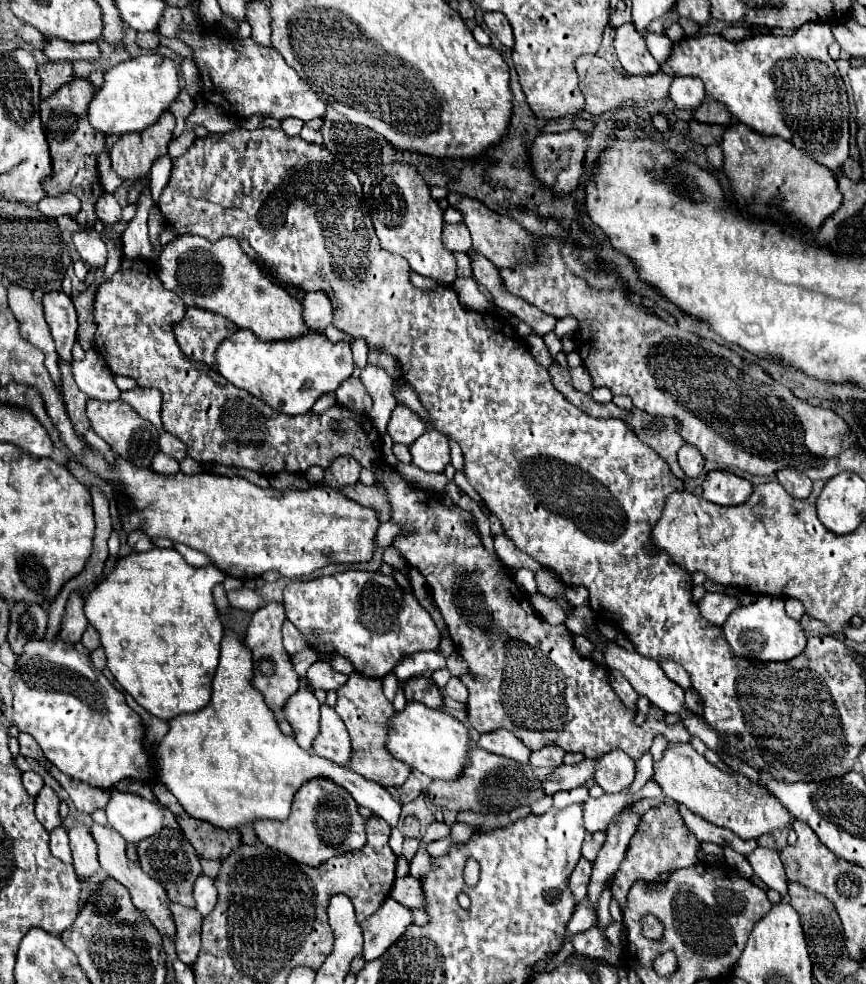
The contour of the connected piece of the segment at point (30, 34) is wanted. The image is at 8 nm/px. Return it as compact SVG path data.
M23 25L23 27L19 29L19 35L21 35L21 39L27 41L31 47L35 47L35 49L41 49L41 47L43 47L45 37L43 37L43 33L39 33L35 27Z

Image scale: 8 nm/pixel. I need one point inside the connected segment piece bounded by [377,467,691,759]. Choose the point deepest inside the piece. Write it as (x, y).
(525, 676)

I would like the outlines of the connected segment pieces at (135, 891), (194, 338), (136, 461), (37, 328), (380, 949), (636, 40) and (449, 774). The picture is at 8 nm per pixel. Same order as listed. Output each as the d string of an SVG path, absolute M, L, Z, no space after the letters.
M93 825L91 827L91 833L99 845L99 863L103 867L103 871L111 877L115 877L119 883L123 883L129 893L131 893L131 899L133 899L133 905L151 921L151 925L163 935L163 937L169 937L171 941L175 941L175 923L173 923L173 915L171 915L171 909L169 909L169 897L167 897L167 891L163 889L163 885L151 877L147 877L147 873L143 873L141 865L127 859L125 855L125 841L123 837L119 837L119 833L115 833L113 829L107 829L103 825Z
M189 307L187 317L175 327L175 337L181 351L189 359L201 361L215 369L217 367L215 351L219 343L231 337L235 331L237 325L227 321L225 317L219 317L211 311Z
M87 399L87 417L91 421L93 431L109 443L109 447L123 459L131 461L137 467L149 467L153 455L159 451L159 431L147 419L143 419L131 405L125 401L97 401Z
M9 285L9 309L19 321L19 333L23 339L27 339L31 345L39 347L45 353L45 367L51 373L51 379L57 387L61 387L61 373L59 373L59 357L55 353L55 343L51 341L51 333L47 329L47 323L43 321L43 307L33 299L33 293Z
M387 897L381 907L367 919L361 923L363 929L363 957L365 961L373 961L377 957L381 957L391 943L395 943L403 931L407 929L407 925L413 923L411 911L397 903L395 899Z
M633 23L617 27L615 51L619 63L629 75L651 75L659 71L659 63L651 57L643 35L635 29Z
M409 701L403 711L397 711L393 719L389 719L387 751L395 759L411 765L413 769L421 771L431 779L455 781L455 777L463 773L469 747L471 747L471 737L467 733L467 727L459 719L445 713L443 709L435 711L425 707L423 703Z

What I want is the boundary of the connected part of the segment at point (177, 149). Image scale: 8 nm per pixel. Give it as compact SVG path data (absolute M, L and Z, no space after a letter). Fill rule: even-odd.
M183 131L179 137L175 137L175 139L169 143L169 155L171 155L171 157L183 155L193 141L195 141L195 133L193 133L193 131Z

